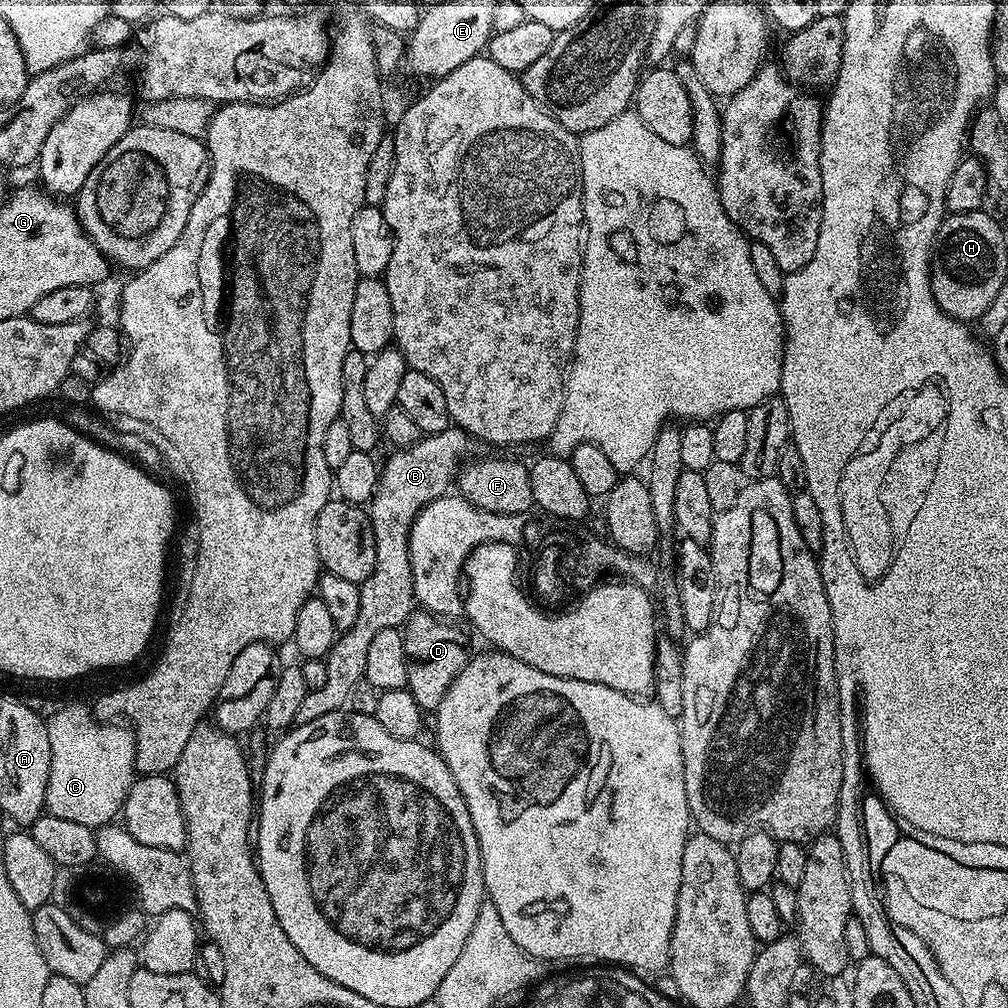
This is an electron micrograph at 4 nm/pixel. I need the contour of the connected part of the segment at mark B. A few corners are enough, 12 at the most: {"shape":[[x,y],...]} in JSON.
{"shape":[[450,426],[397,447],[367,509],[374,574],[296,724],[341,711],[382,630],[417,607],[414,518],[449,495],[473,437]]}

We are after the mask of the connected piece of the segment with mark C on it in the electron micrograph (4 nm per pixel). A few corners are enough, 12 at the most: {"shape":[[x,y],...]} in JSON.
{"shape":[[71,703],[46,723],[46,812],[93,830],[138,776],[131,727]]}

